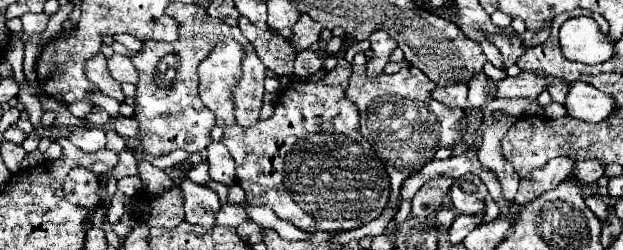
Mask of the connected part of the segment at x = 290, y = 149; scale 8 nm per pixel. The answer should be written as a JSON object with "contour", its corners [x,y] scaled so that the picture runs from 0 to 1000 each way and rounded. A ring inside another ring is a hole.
{"contour":[[[360,152],[318,264],[321,392],[347,456],[347,496],[360,512],[356,568],[379,648],[379,728],[385,752],[392,752],[395,808],[401,824],[414,824],[414,808],[421,808],[421,824],[437,832],[446,872],[465,880],[491,928],[578,912],[587,888],[604,880],[623,816],[626,720],[620,704],[620,680],[613,648],[600,632],[594,576],[578,536],[575,424],[552,384],[562,320],[562,256],[552,216],[555,200],[543,208],[539,272],[523,288],[520,312],[507,328],[488,328],[478,312],[456,344],[443,392],[440,456],[430,480],[414,480],[398,512],[382,504],[376,472],[376,352],[388,304],[388,232],[395,224],[392,192],[379,176],[379,160]]]}

